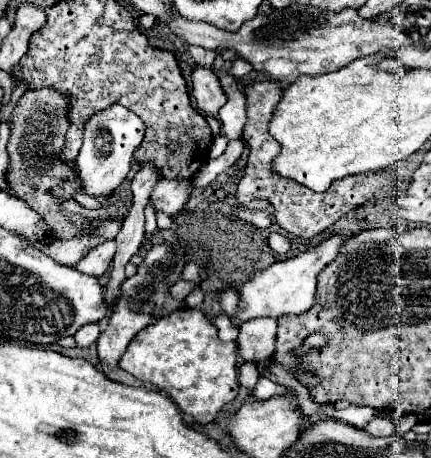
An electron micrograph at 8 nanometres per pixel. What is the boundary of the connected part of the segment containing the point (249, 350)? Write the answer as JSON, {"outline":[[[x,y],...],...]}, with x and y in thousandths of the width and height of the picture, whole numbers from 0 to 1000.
{"outline":[[[592,694],[582,703],[568,703],[555,716],[550,760],[564,790],[610,790],[629,782],[638,764],[638,725],[643,725],[643,699],[633,694]]]}

